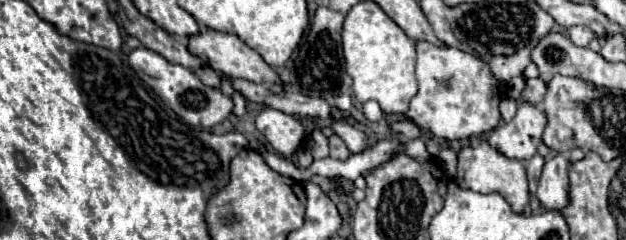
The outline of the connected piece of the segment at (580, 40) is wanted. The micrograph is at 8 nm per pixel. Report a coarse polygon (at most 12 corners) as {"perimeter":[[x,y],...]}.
{"perimeter":[[571,26],[567,36],[575,46],[587,46],[595,36],[589,28]]}

